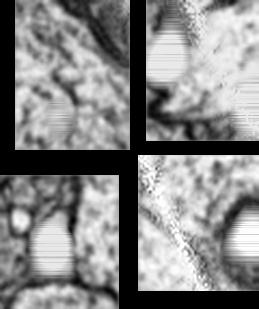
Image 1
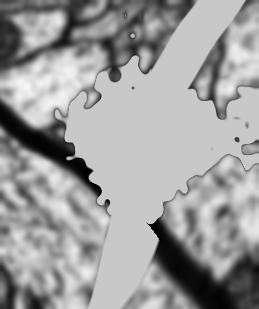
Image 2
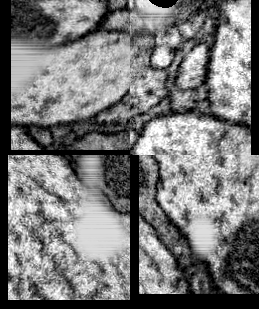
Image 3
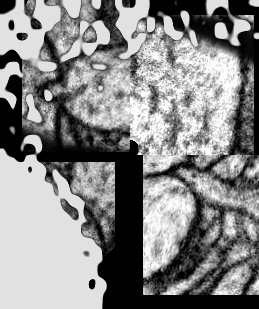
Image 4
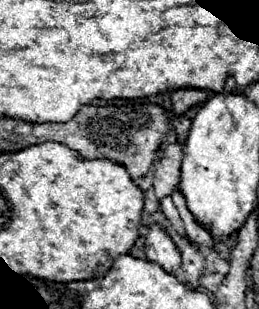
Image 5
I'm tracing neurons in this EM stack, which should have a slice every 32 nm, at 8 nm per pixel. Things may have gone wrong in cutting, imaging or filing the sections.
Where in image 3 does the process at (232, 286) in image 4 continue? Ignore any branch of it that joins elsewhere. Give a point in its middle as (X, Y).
(193, 68)

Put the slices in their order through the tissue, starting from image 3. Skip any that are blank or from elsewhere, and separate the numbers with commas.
3, 1, 2, 4, 5

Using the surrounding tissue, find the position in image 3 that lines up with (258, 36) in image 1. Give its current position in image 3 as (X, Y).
(129, 66)

